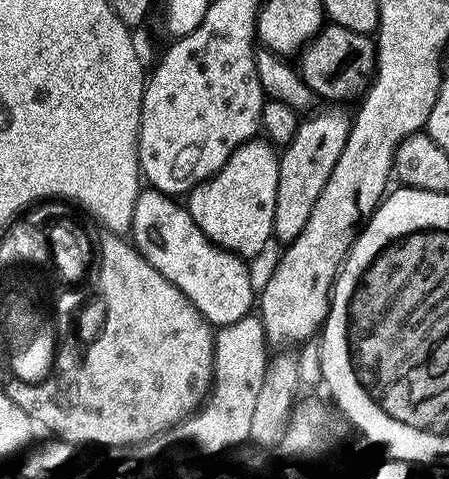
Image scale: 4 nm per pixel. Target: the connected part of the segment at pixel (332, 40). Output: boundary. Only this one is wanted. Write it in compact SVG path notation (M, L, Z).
M328 23L300 50L298 60L298 72L306 87L310 87L317 98L325 97L328 100L325 102L340 103L343 97L359 98L371 85L372 75L376 72L376 43L367 33L355 33L341 25Z

